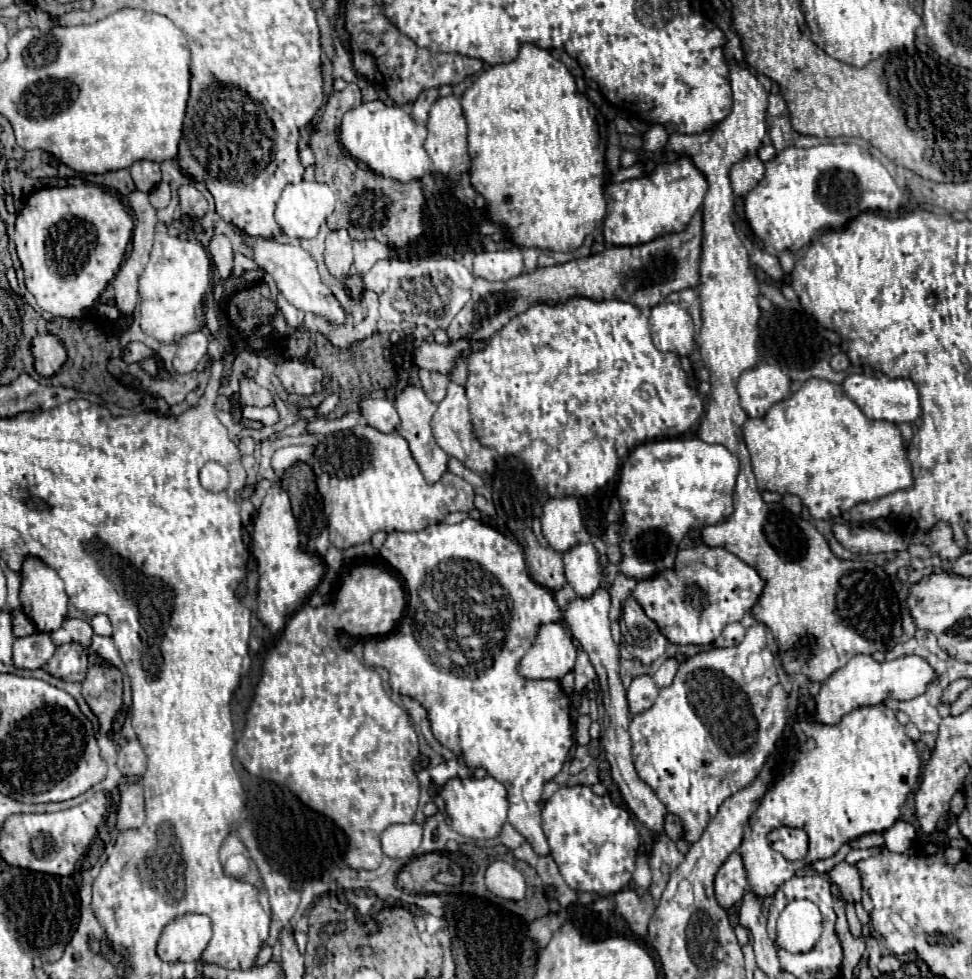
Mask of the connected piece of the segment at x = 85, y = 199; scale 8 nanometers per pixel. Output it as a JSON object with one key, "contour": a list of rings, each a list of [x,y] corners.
{"contour":[[[93,184],[66,185],[63,188],[37,190],[17,216],[15,246],[25,270],[25,286],[37,298],[37,304],[53,316],[81,318],[87,308],[99,298],[103,288],[119,270],[125,250],[133,234],[133,216],[127,206],[113,194]]]}

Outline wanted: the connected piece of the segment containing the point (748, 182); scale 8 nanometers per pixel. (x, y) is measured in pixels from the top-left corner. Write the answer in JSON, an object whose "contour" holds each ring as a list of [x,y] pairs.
{"contour":[[[757,156],[743,158],[730,170],[731,186],[735,196],[745,196],[765,174],[765,166]]]}

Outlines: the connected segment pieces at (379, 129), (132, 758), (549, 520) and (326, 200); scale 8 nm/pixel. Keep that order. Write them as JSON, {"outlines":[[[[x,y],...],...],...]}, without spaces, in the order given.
{"outlines":[[[[379,100],[349,110],[341,122],[341,142],[347,152],[355,160],[367,164],[367,168],[371,168],[373,172],[387,178],[395,178],[399,182],[419,180],[427,172],[431,172],[431,158],[423,148],[425,138],[427,128],[423,124],[417,124],[399,106],[387,106]]],[[[129,740],[121,750],[117,758],[117,768],[125,776],[143,776],[147,770],[147,756],[139,744],[139,740]]],[[[573,496],[549,498],[543,506],[541,528],[549,546],[557,552],[565,552],[569,546],[579,544],[577,534],[583,528],[583,520],[577,500]]],[[[299,182],[299,184],[289,184],[281,200],[277,202],[275,208],[275,220],[279,228],[289,236],[289,238],[315,238],[319,232],[319,226],[325,222],[325,218],[335,210],[337,196],[335,192],[321,182]]]]}

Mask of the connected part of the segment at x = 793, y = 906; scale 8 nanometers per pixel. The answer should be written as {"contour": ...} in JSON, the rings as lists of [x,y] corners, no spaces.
{"contour":[[[793,900],[777,918],[777,946],[791,954],[809,952],[822,931],[822,916],[809,900]]]}

